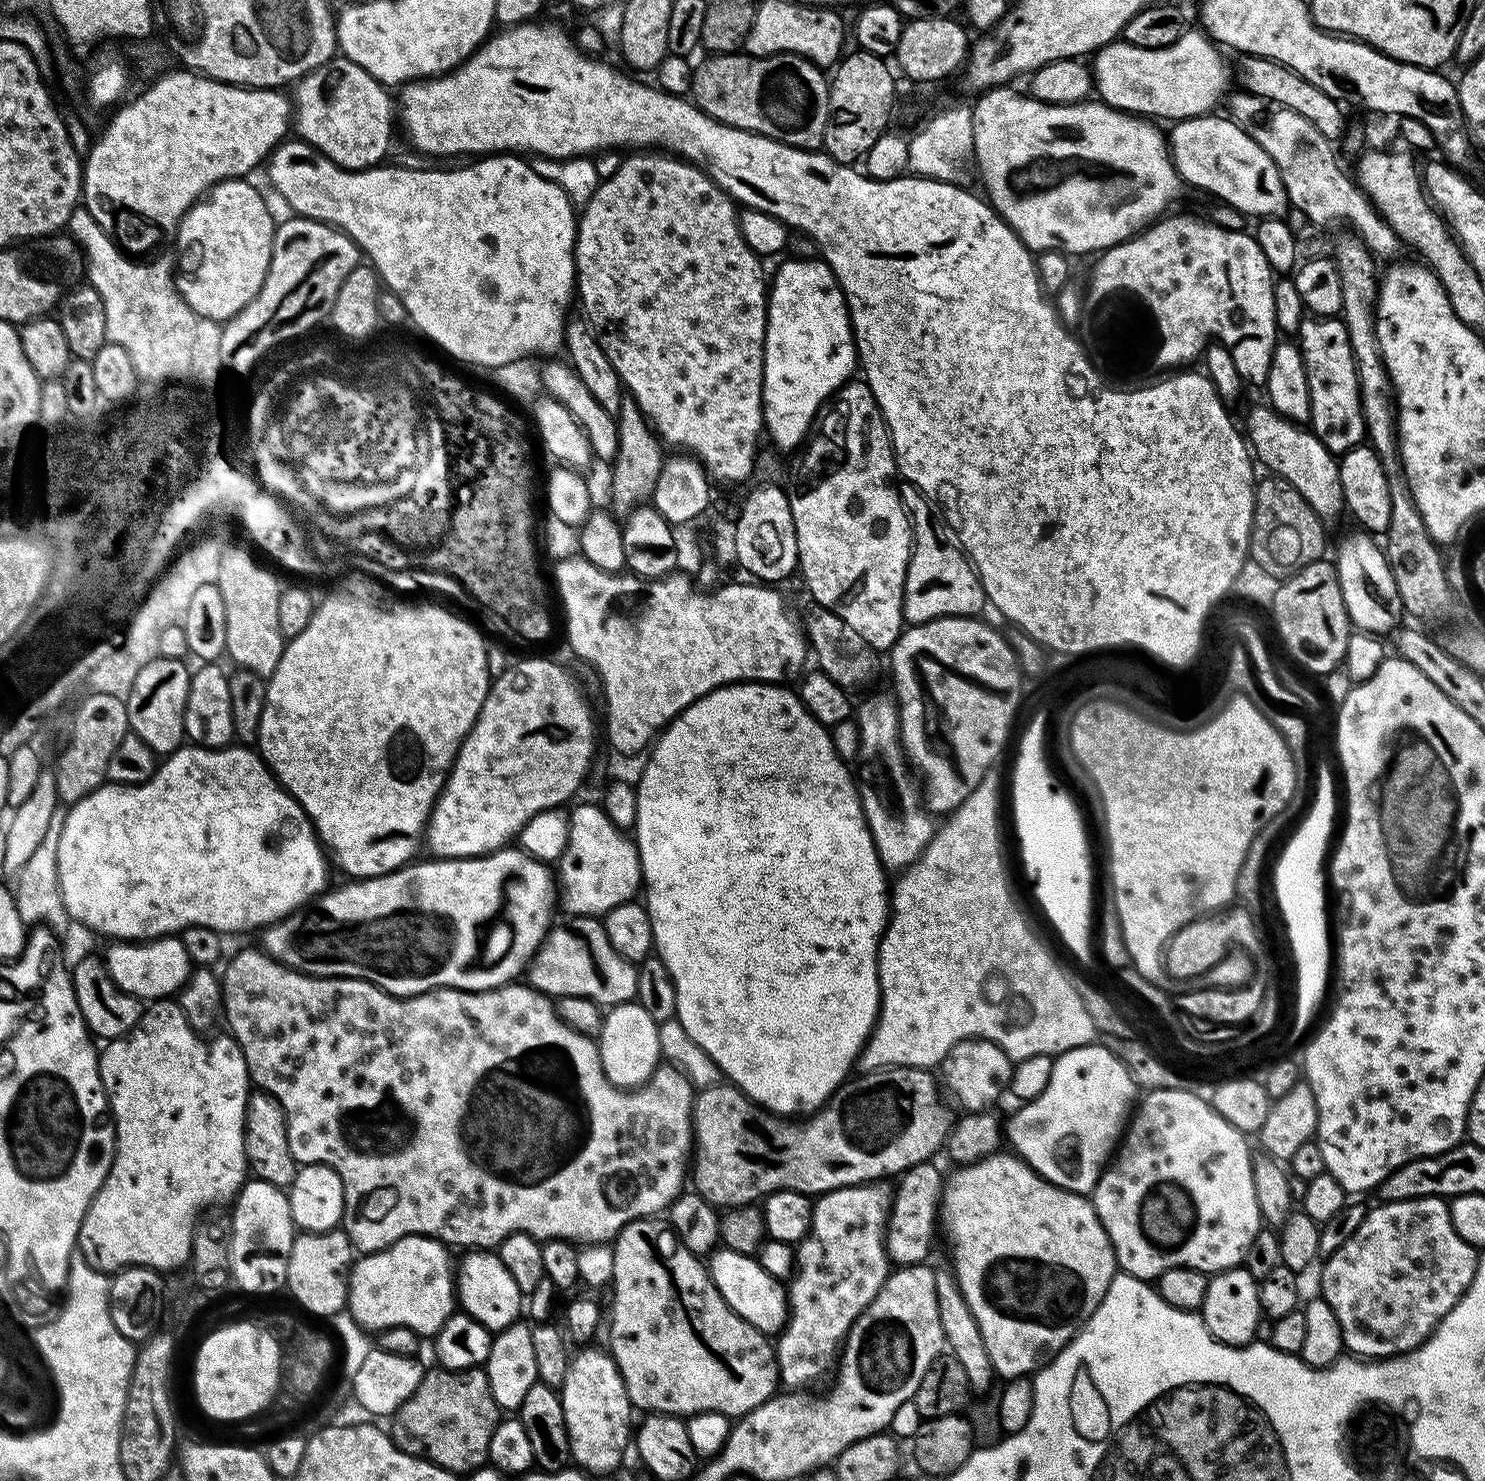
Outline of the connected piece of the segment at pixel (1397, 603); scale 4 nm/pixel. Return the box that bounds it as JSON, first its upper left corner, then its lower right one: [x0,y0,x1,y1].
[1334,531,1405,634]

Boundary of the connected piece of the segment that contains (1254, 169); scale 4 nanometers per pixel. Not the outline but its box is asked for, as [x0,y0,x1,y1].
[1170,114,1290,218]

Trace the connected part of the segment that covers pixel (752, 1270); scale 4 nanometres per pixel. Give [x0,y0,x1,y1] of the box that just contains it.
[710,1251,790,1333]

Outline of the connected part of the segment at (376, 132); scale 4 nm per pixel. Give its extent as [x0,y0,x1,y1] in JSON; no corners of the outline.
[294,58,394,170]

